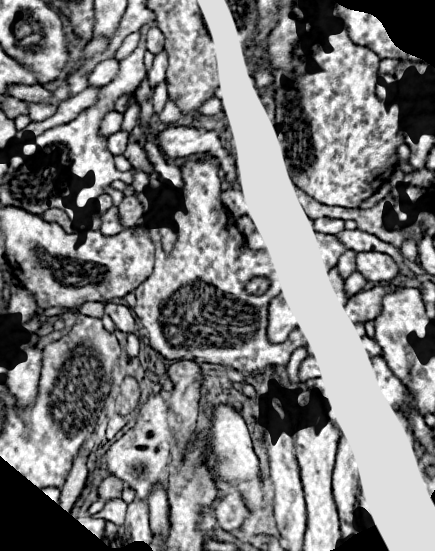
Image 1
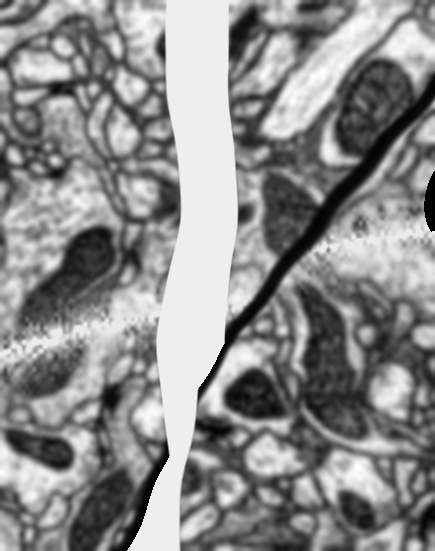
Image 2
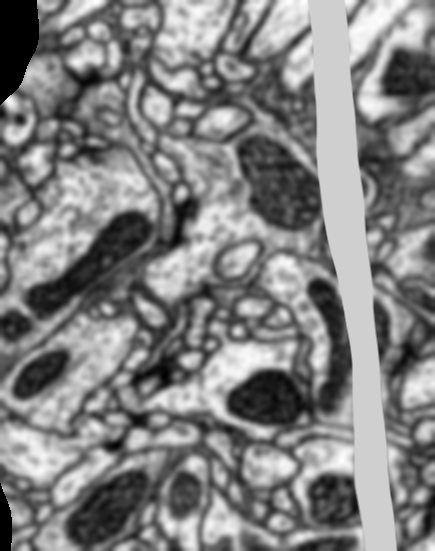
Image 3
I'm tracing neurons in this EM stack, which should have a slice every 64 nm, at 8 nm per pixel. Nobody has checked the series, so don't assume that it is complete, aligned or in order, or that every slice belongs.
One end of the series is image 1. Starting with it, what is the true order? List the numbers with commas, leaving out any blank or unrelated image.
1, 3, 2

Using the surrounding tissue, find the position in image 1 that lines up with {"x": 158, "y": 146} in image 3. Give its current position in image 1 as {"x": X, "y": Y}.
{"x": 343, "y": 238}

